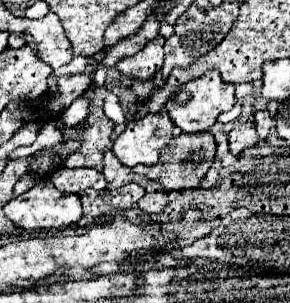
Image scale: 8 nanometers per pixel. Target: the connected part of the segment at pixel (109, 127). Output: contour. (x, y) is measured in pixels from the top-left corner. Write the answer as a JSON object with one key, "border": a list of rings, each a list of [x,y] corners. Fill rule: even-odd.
{"border":[[[91,71],[91,85],[87,87],[87,91],[81,95],[89,101],[89,115],[85,121],[81,121],[79,125],[73,125],[73,127],[63,127],[63,139],[69,141],[69,139],[79,139],[79,147],[75,153],[67,155],[65,159],[65,167],[93,167],[97,171],[103,171],[103,155],[105,151],[111,149],[111,135],[115,131],[115,123],[109,119],[104,113],[103,105],[104,99],[109,93],[107,87],[97,87],[95,81],[95,71]]]}

